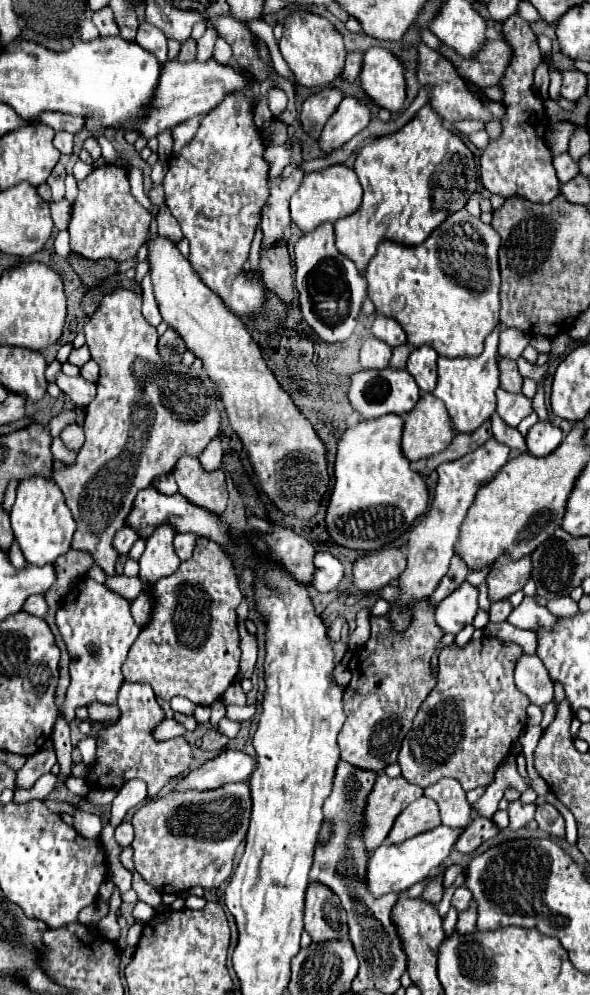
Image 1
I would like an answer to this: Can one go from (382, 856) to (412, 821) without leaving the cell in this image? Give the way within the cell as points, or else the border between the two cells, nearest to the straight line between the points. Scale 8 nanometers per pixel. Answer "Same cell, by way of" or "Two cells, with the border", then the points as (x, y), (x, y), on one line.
Two cells, with the border (387, 841), (399, 844), (411, 837), (415, 837), (415, 835), (419, 835), (419, 833), (435, 829), (435, 827), (442, 824)

